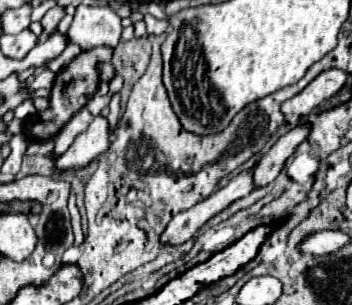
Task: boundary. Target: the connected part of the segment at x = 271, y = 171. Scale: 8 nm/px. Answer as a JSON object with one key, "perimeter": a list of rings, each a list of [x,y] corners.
{"perimeter":[[[302,122],[296,128],[292,128],[288,134],[284,134],[282,138],[278,138],[278,142],[262,156],[262,160],[254,168],[256,186],[270,184],[280,174],[280,170],[284,168],[284,162],[308,138],[308,134],[310,134],[310,122]]]}

